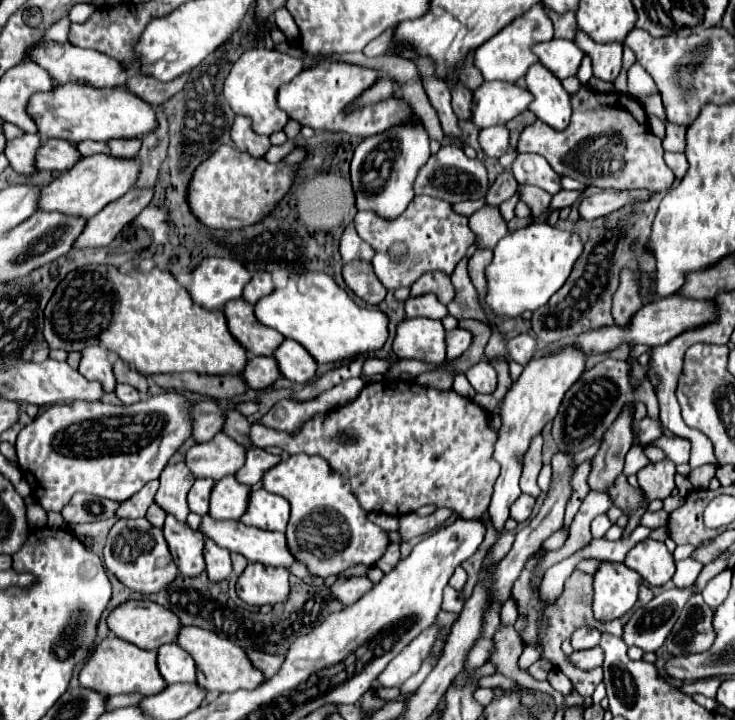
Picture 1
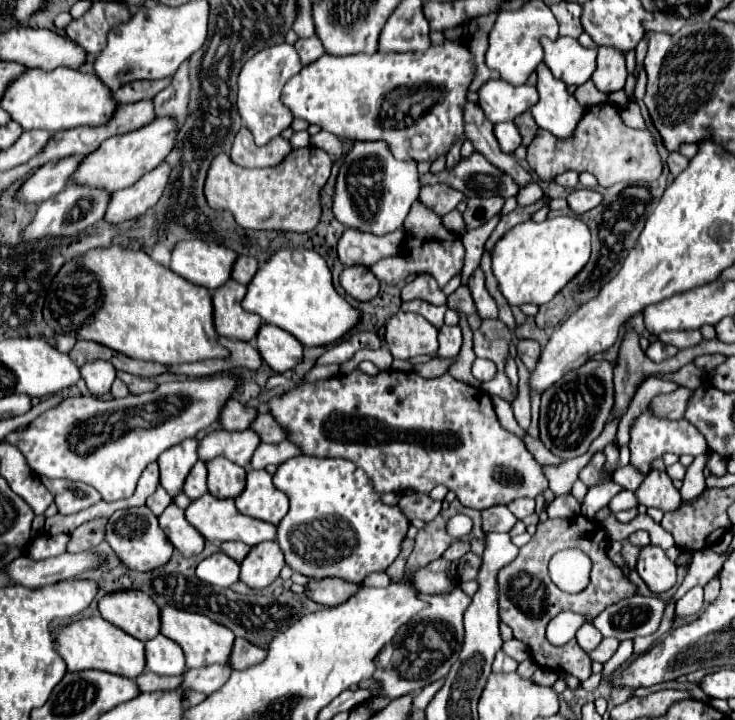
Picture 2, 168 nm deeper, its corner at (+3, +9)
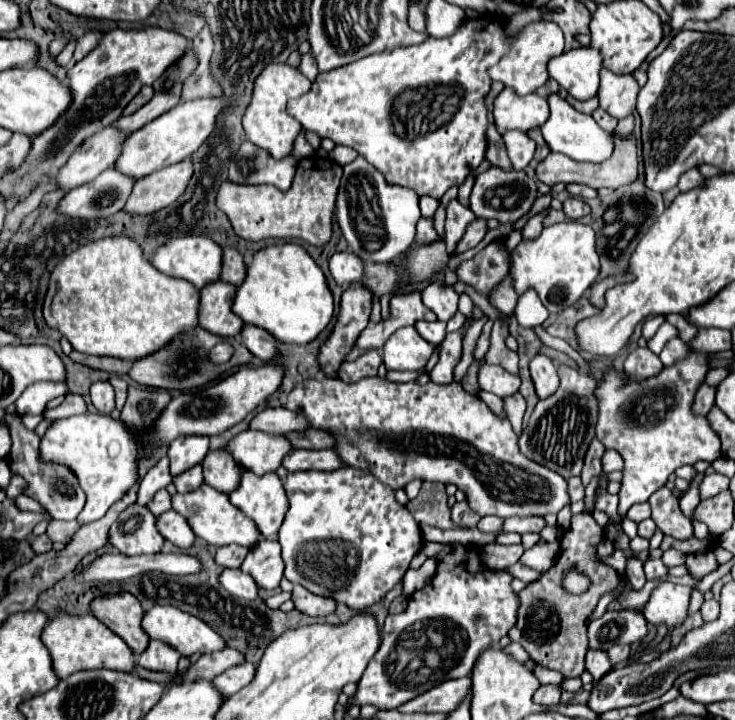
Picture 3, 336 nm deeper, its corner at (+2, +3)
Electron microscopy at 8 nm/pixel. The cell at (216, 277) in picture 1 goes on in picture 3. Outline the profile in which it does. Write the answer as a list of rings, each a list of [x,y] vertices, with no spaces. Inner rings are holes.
[[[180,236],[158,246],[150,256],[150,262],[156,270],[174,278],[188,280],[196,288],[202,288],[204,284],[218,280],[218,272],[222,266],[222,248],[212,238],[206,236]]]

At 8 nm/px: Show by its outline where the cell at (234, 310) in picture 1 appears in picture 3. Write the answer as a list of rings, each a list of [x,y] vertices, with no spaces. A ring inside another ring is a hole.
[[[222,280],[206,284],[200,290],[198,324],[220,336],[236,336],[244,322],[230,308],[234,292],[236,286]]]

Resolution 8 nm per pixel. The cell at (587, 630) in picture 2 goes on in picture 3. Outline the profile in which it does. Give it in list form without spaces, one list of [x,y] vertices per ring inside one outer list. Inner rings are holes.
[[[586,652],[586,670],[594,676],[594,680],[600,680],[612,670],[612,662],[606,652]]]

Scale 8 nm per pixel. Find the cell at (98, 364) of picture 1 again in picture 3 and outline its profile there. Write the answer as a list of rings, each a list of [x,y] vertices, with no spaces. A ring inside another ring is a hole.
[[[94,382],[90,388],[90,400],[100,414],[114,410],[114,388],[108,382]]]

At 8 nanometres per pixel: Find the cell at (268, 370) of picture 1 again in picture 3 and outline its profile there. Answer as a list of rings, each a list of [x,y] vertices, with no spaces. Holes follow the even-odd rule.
[[[194,326],[194,328],[184,328],[178,336],[174,336],[174,340],[170,340],[170,344],[162,346],[160,350],[156,350],[154,354],[148,354],[144,358],[134,360],[132,370],[128,372],[128,376],[142,384],[142,386],[150,386],[150,388],[162,388],[162,390],[190,390],[190,388],[200,388],[206,386],[208,382],[220,378],[224,374],[224,370],[230,370],[234,366],[242,366],[242,364],[250,364],[252,354],[250,350],[238,342],[238,338],[222,338],[216,336],[208,330],[204,330],[202,326]],[[218,342],[230,342],[234,348],[232,358],[226,364],[212,364],[208,358],[208,352],[218,344]]]

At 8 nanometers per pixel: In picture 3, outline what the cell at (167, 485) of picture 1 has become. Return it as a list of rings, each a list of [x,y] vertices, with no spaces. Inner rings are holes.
[[[178,436],[168,448],[172,476],[178,476],[184,470],[192,468],[194,464],[202,462],[206,452],[208,452],[206,436]]]

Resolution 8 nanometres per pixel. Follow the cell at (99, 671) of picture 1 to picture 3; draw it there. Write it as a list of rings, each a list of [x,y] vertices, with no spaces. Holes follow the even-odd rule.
[[[56,612],[54,618],[42,630],[42,642],[52,654],[54,672],[60,680],[66,680],[72,672],[92,670],[92,668],[110,668],[110,670],[134,670],[134,652],[100,620],[92,614],[76,616],[66,612]]]

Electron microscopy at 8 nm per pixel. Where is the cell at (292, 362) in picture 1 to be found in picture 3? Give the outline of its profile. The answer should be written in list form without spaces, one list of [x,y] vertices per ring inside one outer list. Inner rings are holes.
[[[244,324],[242,332],[240,332],[240,340],[262,362],[272,362],[274,358],[278,358],[274,336],[262,332],[262,328],[254,328],[250,324]]]

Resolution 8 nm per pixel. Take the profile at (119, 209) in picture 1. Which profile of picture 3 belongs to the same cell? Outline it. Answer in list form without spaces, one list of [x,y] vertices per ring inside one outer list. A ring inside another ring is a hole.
[[[188,158],[140,178],[124,210],[130,214],[152,214],[170,206],[184,194],[192,174],[194,168]]]

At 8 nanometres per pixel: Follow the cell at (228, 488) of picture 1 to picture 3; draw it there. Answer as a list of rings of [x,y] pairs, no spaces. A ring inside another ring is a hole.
[[[224,448],[210,450],[202,460],[202,468],[204,468],[204,482],[210,484],[212,488],[226,494],[238,488],[242,468],[236,464],[236,460],[228,450]]]

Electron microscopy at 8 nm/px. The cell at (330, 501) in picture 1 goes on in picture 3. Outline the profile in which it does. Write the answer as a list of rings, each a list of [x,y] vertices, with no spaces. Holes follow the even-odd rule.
[[[352,466],[338,472],[294,472],[288,474],[284,490],[290,504],[278,532],[282,560],[286,564],[284,576],[316,596],[346,604],[354,612],[364,612],[372,604],[380,602],[402,580],[410,560],[422,548],[420,526],[408,508],[400,506],[394,498],[394,490],[370,472],[362,472]]]

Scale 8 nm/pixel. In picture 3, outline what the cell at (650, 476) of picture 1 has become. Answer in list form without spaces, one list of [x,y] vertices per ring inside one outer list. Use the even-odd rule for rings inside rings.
[[[666,486],[654,492],[648,502],[652,506],[652,520],[664,536],[672,536],[676,540],[688,540],[694,536],[692,520],[682,514],[678,498],[674,498]]]

